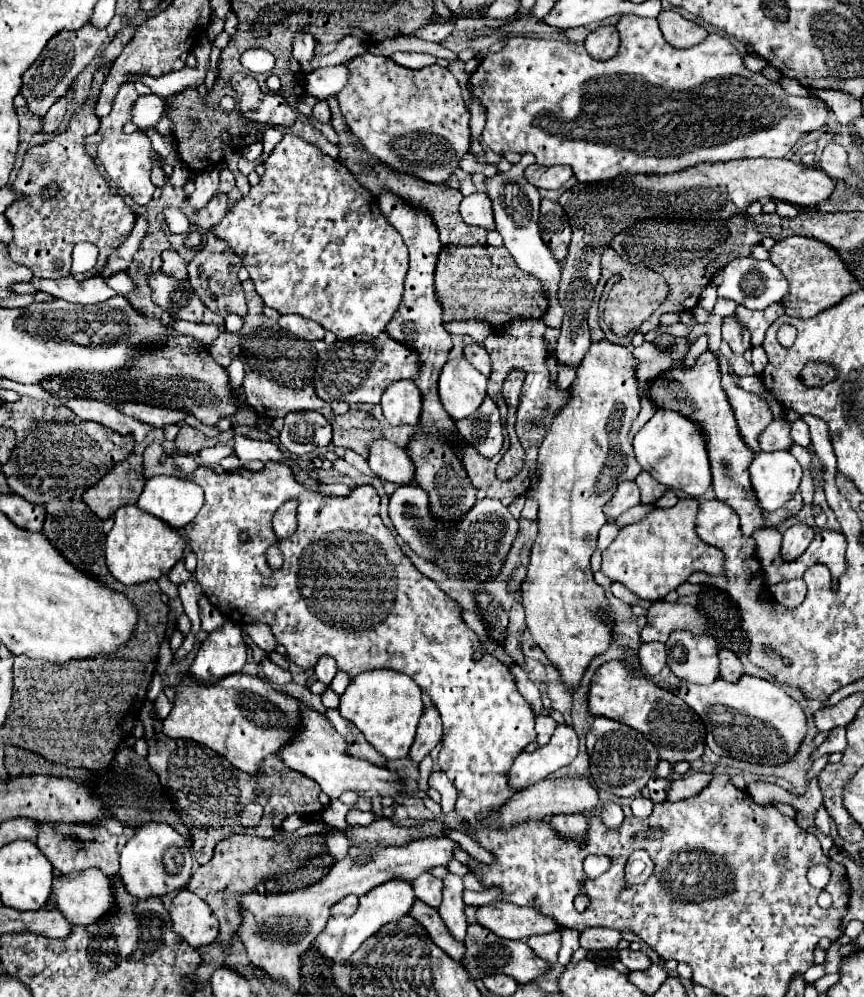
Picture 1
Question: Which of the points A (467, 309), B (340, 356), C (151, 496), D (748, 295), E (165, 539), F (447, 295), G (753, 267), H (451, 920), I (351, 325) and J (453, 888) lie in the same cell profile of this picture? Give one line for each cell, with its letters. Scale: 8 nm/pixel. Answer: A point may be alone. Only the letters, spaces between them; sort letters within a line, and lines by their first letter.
A F
B
C
D G
E
H J
I

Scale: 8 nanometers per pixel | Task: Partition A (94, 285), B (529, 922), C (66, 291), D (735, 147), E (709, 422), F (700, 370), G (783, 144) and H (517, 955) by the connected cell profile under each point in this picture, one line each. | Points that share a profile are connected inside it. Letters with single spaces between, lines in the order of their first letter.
A C
B
D G
E F
H

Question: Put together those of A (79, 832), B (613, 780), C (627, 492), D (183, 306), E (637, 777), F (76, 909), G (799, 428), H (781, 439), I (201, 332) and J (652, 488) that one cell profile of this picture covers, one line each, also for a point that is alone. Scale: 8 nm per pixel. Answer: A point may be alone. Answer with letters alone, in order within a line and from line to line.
A
B E
C
D
F
G
H
I
J

